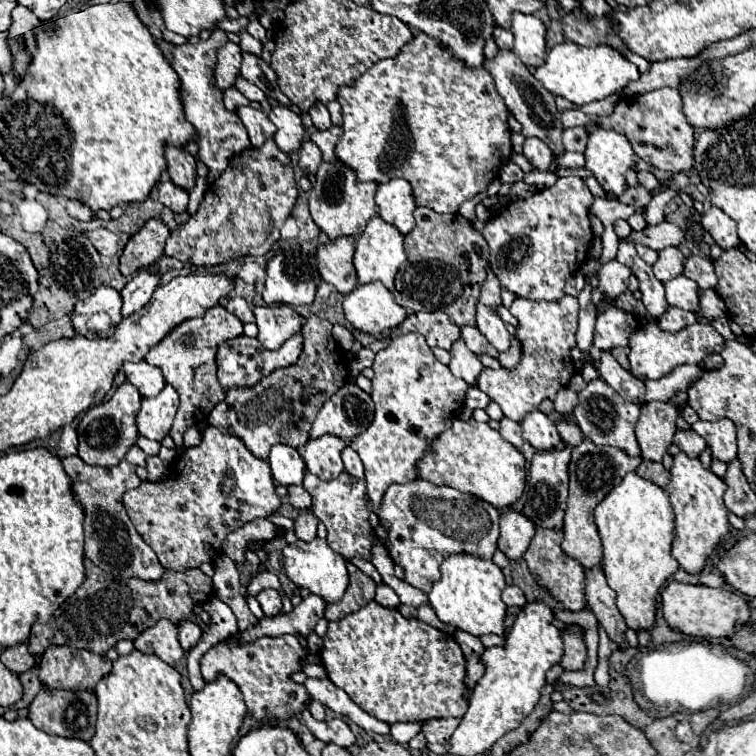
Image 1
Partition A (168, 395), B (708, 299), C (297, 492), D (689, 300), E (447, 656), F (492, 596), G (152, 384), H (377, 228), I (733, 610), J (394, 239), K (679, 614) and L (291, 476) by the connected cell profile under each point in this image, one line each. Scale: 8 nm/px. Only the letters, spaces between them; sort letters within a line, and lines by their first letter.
A
B
C
D
E
F
G
H J
I K
L

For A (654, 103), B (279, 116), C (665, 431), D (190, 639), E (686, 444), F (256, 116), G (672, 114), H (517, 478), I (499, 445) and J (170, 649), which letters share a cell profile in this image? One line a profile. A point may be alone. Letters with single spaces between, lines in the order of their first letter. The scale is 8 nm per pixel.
A G
B
C
D
E
F
H I
J

